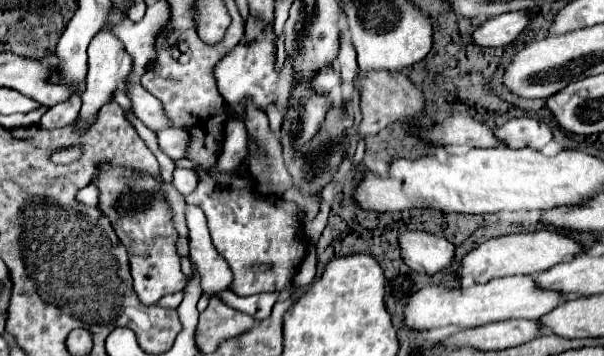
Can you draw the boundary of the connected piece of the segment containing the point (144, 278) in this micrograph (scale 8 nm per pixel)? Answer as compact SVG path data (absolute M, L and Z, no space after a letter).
M103 165L93 183L99 189L99 209L111 221L119 241L125 245L131 263L133 289L143 305L153 305L167 293L181 291L190 278L181 273L181 257L177 253L177 229L173 225L173 213L165 197L161 201L147 199L153 195L157 179L143 173L135 175L133 169Z

